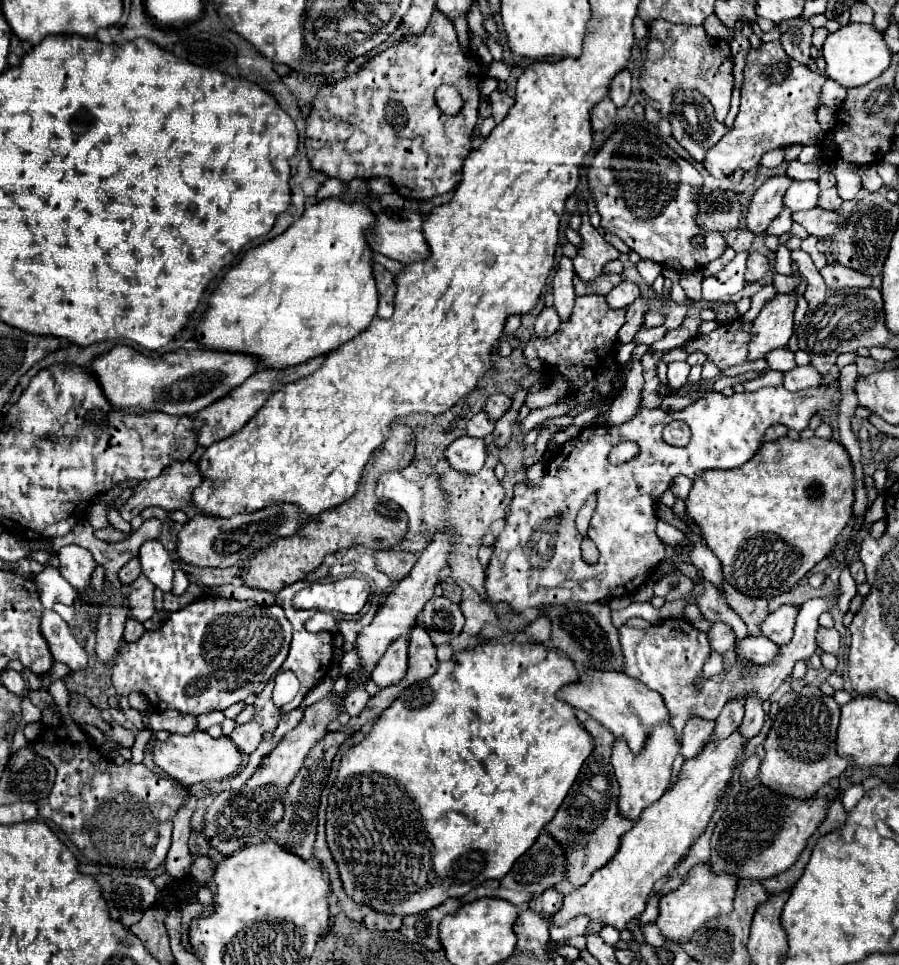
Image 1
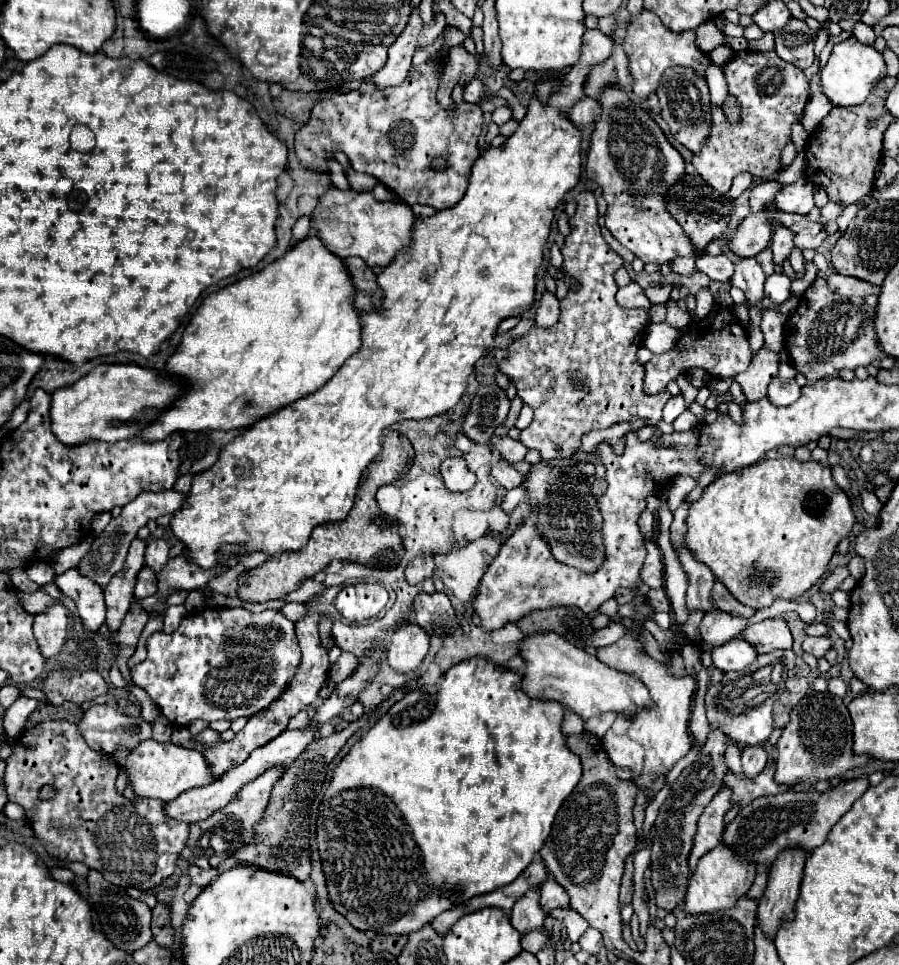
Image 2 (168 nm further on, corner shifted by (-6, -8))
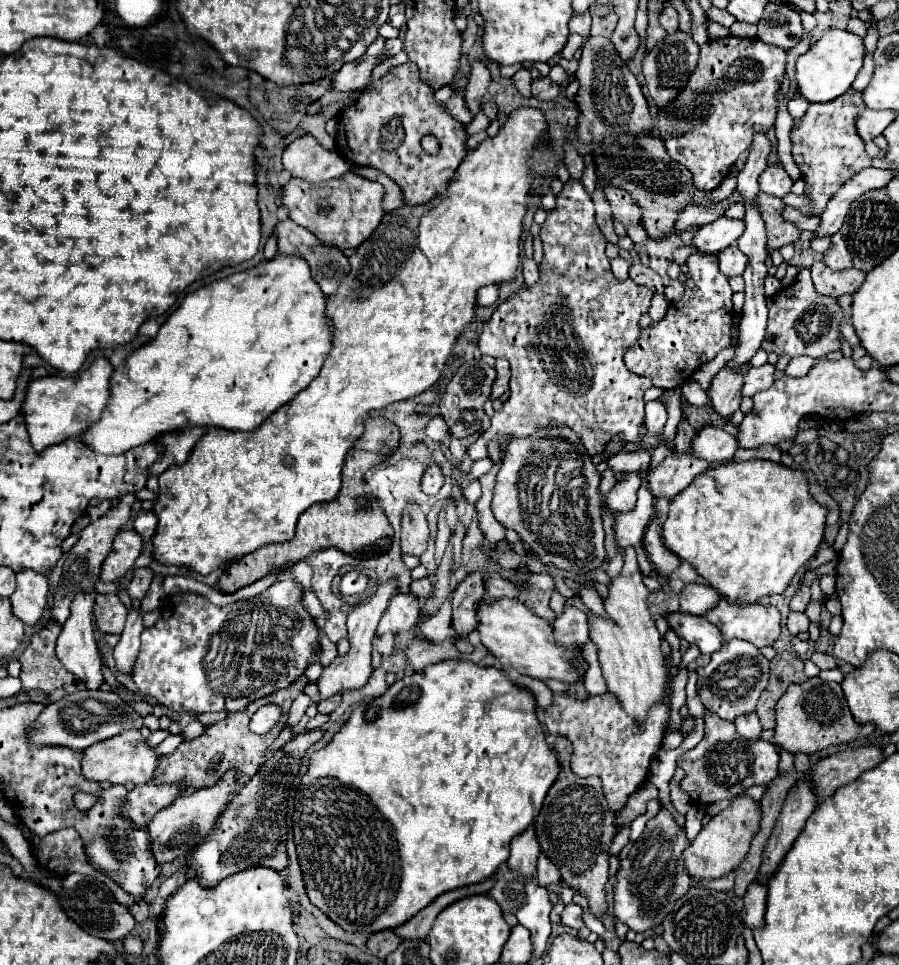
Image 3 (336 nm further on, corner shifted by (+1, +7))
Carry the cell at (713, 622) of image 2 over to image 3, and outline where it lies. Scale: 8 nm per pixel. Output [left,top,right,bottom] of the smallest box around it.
[679,584,723,616]

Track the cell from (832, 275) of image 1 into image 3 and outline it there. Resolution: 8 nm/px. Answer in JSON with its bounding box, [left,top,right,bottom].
[811,262,865,296]

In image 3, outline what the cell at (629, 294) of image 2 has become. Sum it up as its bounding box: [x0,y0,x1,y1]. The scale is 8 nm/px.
[611,256,629,280]

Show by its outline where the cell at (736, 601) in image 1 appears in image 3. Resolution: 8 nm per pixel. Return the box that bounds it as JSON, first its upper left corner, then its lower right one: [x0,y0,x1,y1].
[669,562,703,592]

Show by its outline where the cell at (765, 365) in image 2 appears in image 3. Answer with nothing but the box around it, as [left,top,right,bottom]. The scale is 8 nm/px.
[707,366,749,420]

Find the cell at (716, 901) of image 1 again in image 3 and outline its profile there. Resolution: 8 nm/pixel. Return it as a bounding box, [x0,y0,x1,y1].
[683,798,761,882]

